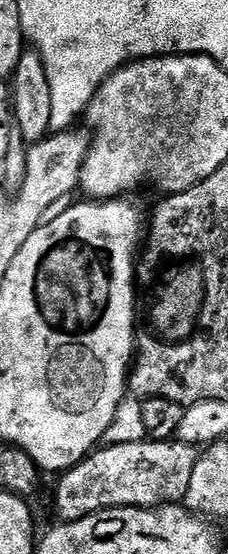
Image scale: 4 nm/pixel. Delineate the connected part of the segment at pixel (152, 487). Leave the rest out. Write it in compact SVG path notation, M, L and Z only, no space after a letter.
M179 441L108 443L101 446L59 476L55 518L69 523L111 507L163 507L179 504L184 498L184 490L188 488L188 478L197 454L195 446Z

